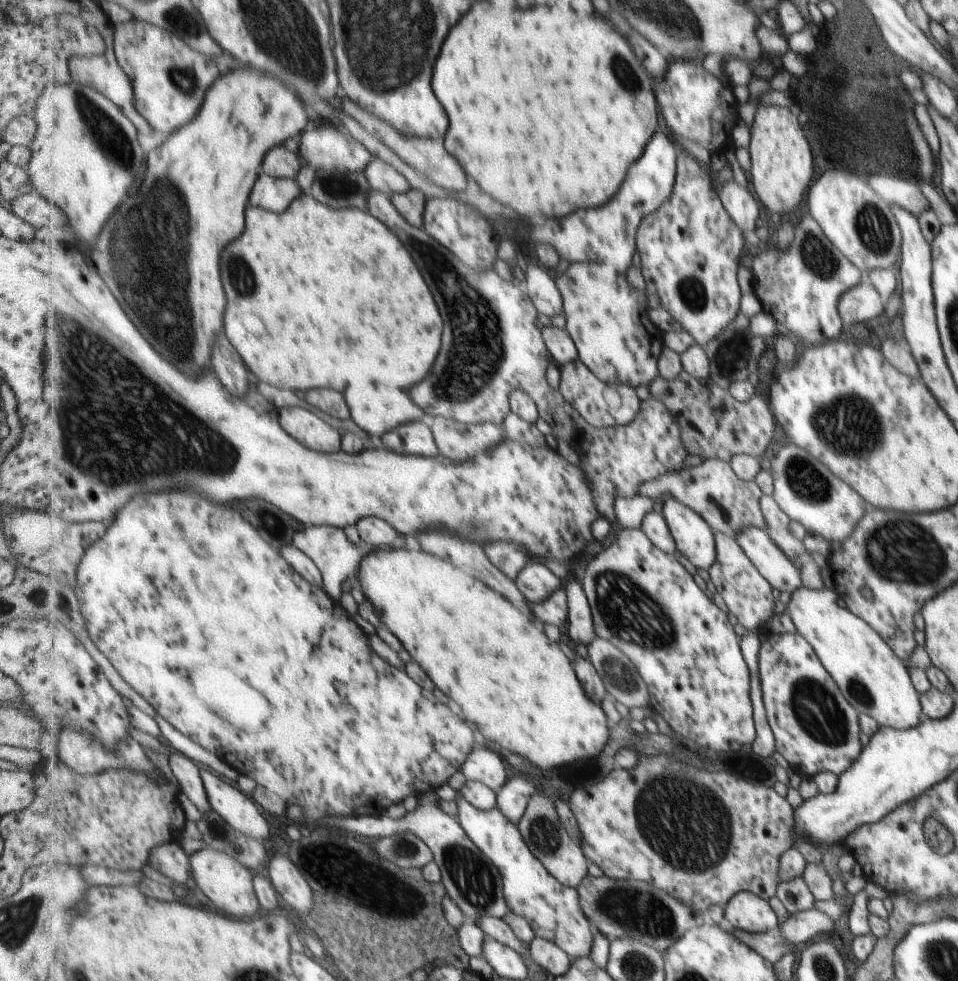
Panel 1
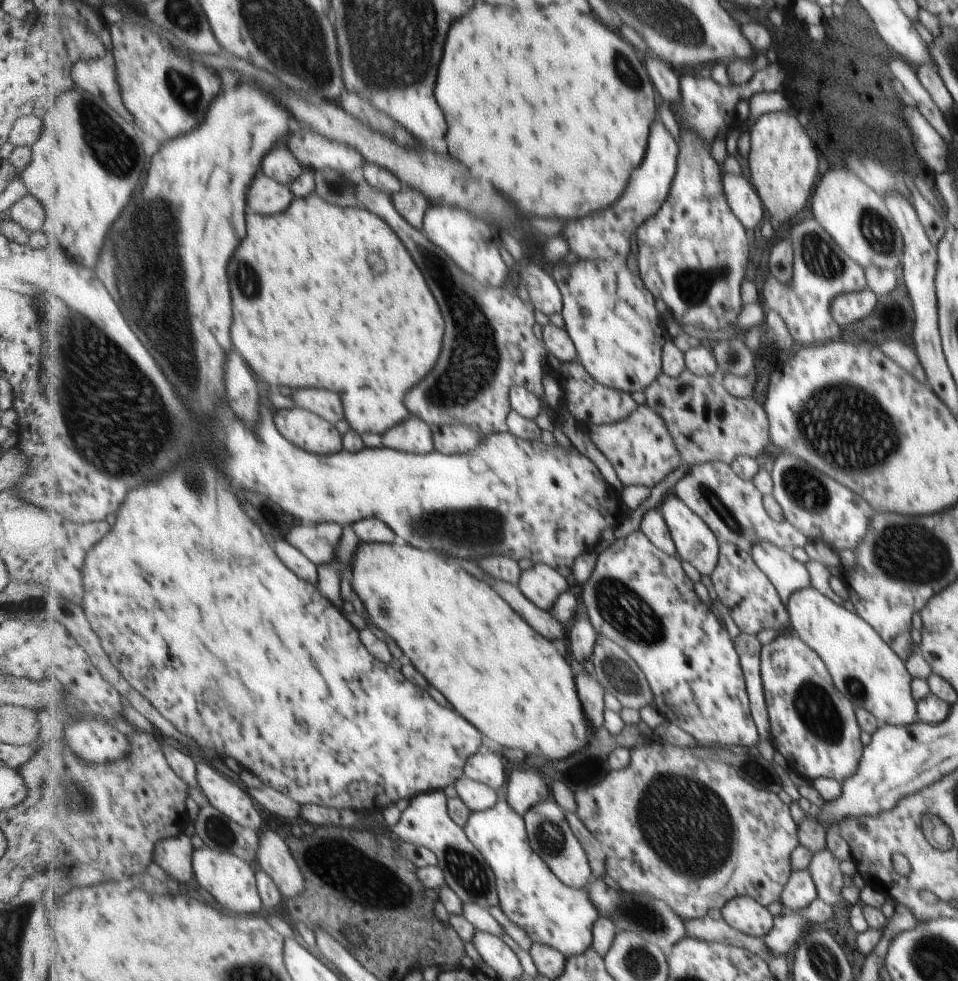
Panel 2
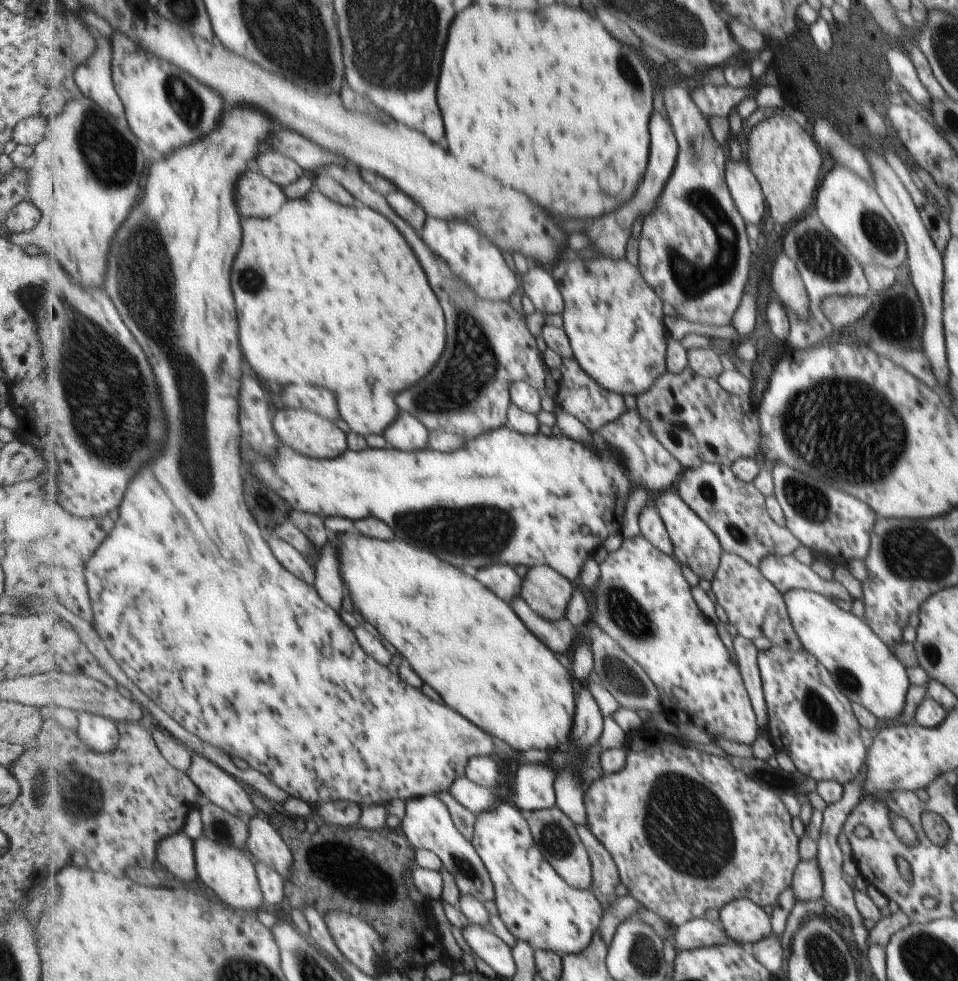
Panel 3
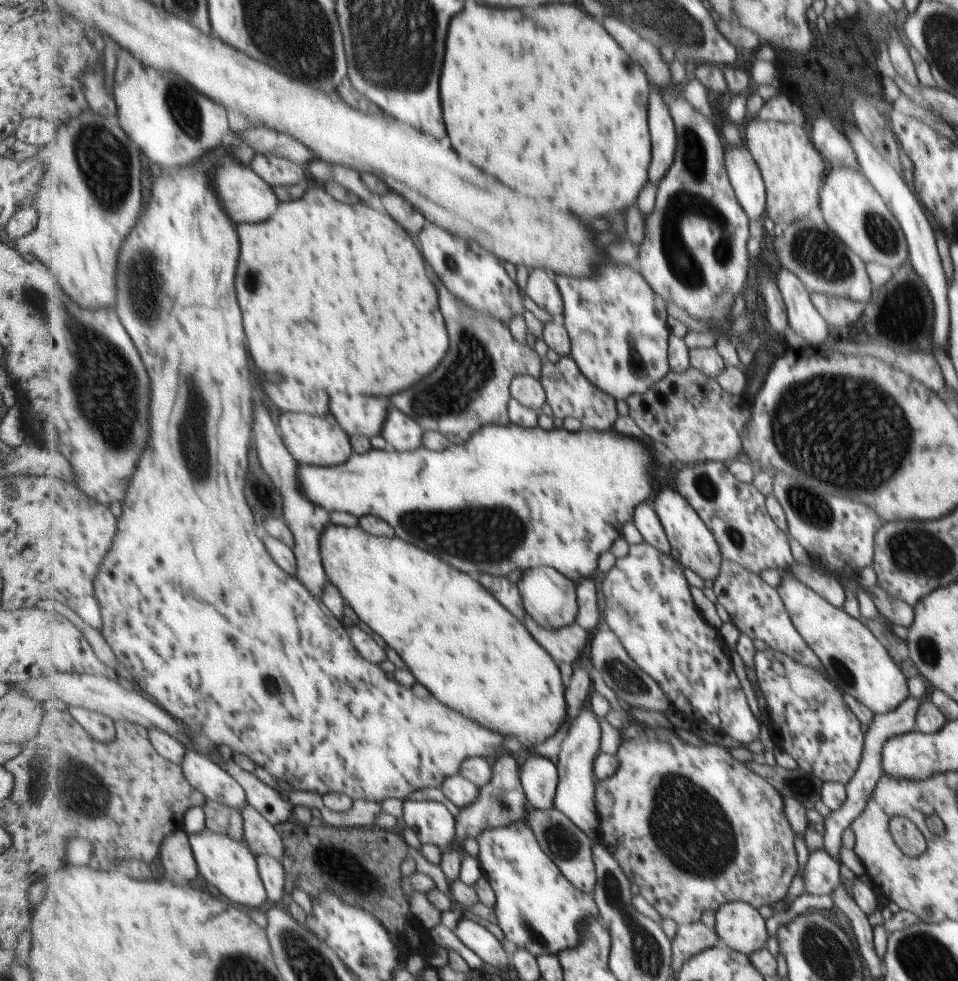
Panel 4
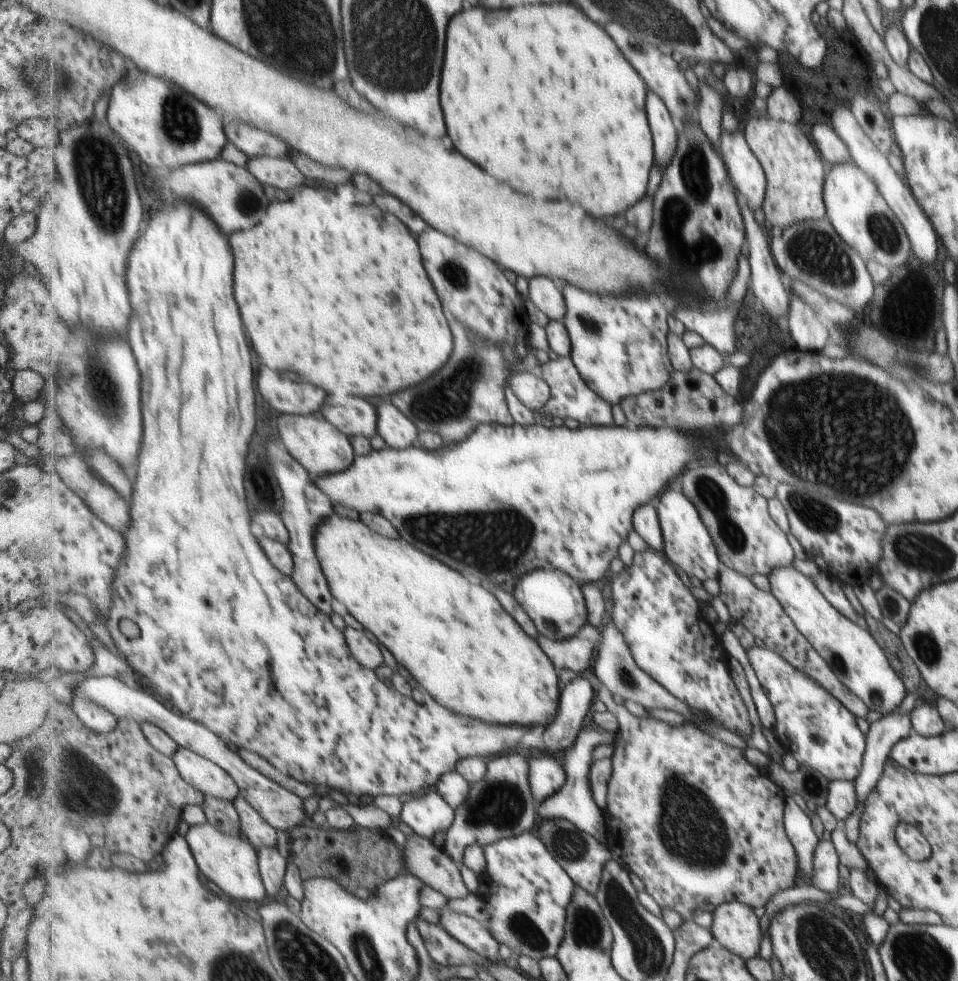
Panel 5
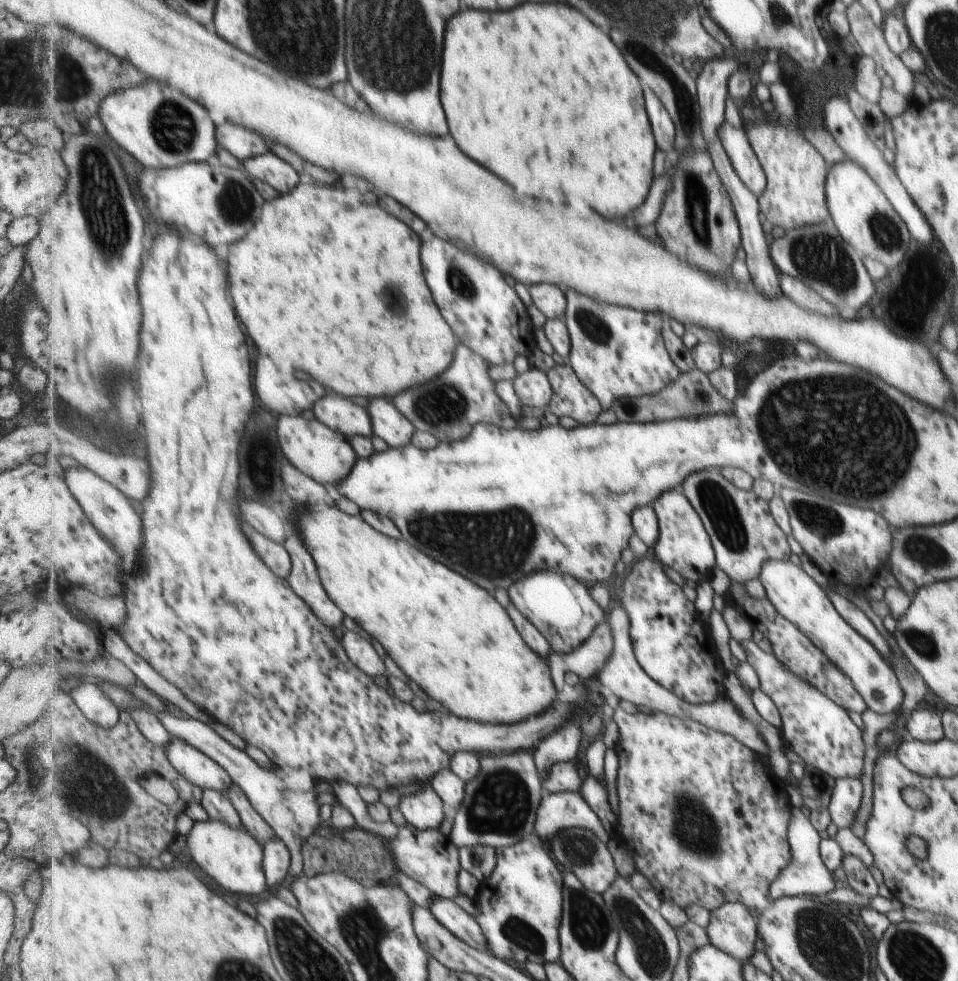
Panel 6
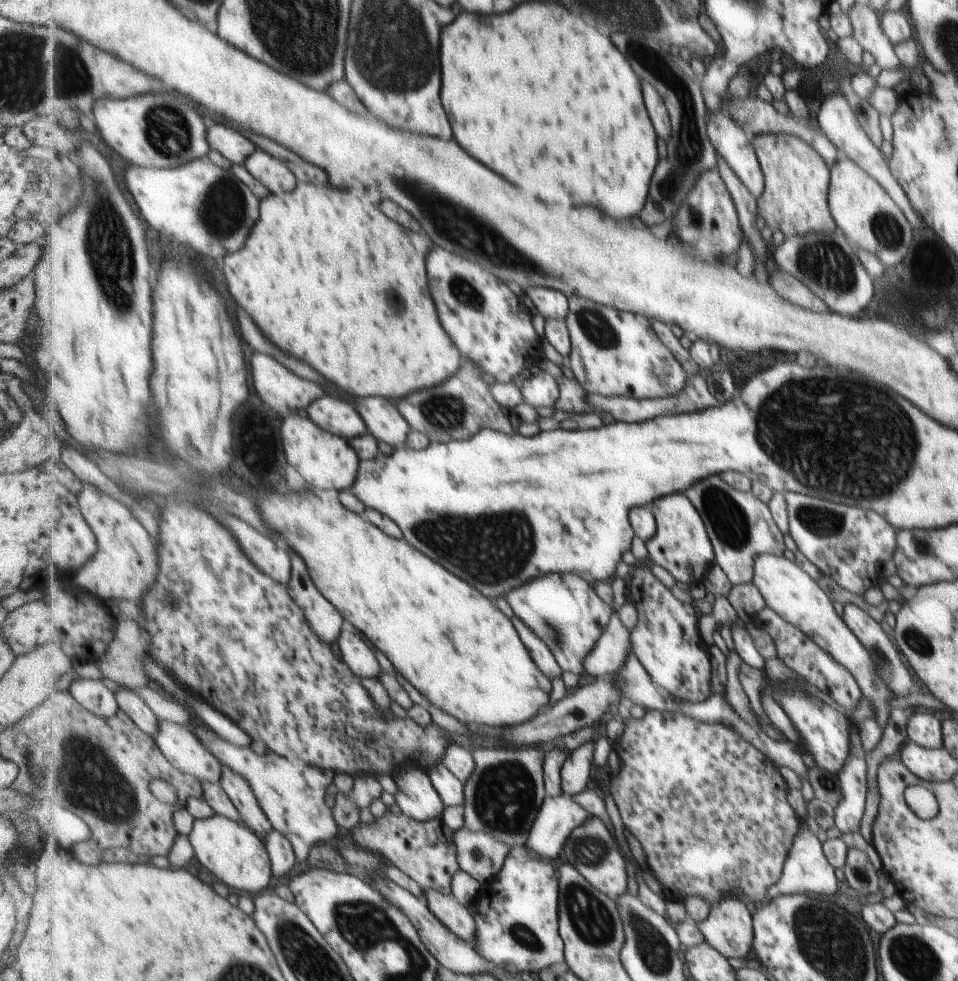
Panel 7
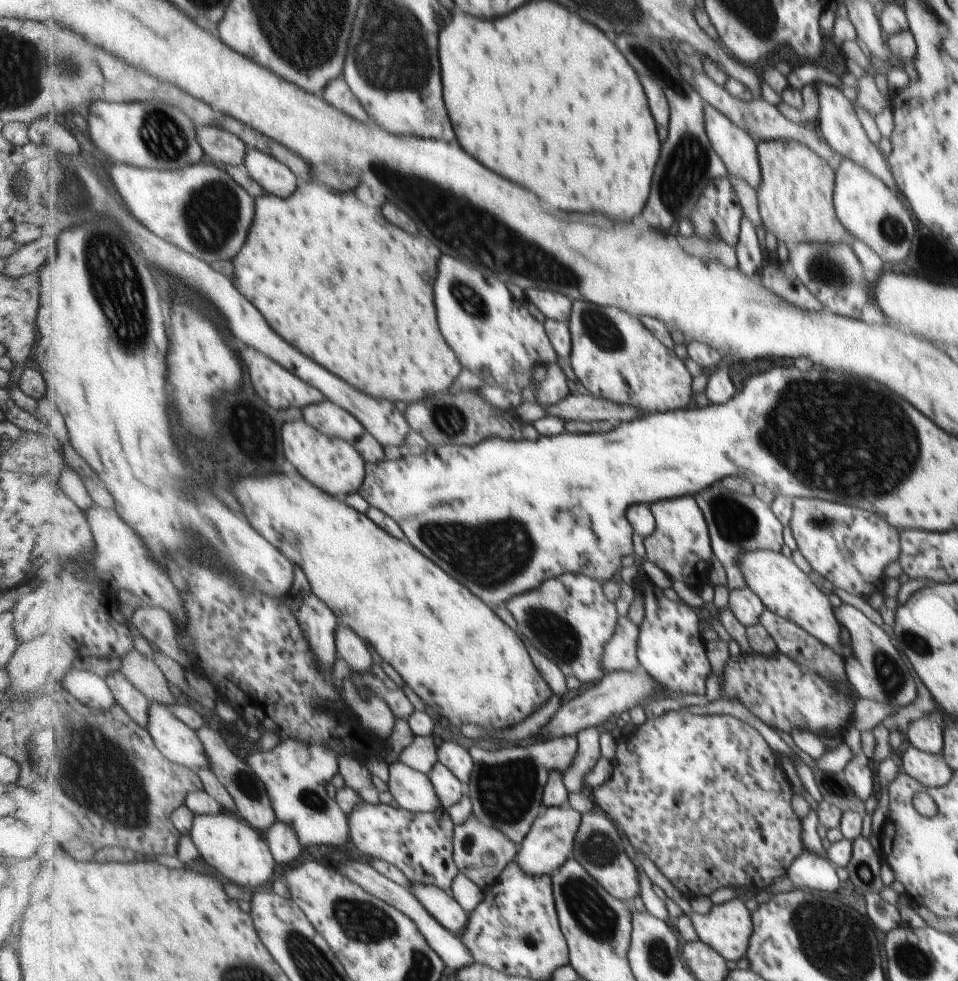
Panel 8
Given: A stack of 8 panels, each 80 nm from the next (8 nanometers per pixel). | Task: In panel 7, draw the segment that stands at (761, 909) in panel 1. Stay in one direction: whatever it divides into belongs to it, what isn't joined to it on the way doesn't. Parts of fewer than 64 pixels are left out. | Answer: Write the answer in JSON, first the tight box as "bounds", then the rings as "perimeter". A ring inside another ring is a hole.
{"bounds":[693,898,752,959],"perimeter":[[[724,898],[710,905],[705,919],[693,922],[719,954],[727,959],[743,959],[743,956],[749,956],[747,952],[752,944],[751,917],[741,901]]]}

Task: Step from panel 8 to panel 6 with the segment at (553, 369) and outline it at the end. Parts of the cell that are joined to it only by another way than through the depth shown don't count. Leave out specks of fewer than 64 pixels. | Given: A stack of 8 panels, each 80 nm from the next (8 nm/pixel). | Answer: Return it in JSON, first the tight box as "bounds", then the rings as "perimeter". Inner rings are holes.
{"bounds":[514,366,554,410],"perimeter":[[[531,366],[530,370],[514,377],[514,387],[523,405],[545,410],[554,397],[554,387],[546,372]]]}

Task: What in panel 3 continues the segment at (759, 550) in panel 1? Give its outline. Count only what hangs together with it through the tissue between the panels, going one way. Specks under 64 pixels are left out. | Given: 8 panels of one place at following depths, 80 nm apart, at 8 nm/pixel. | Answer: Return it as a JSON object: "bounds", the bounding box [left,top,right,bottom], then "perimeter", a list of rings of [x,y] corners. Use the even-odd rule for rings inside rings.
{"bounds":[758,555,853,601],"perimeter":[[[767,555],[761,559],[758,569],[781,594],[789,589],[805,589],[823,595],[826,599],[853,601],[841,583],[820,577],[810,566],[797,561],[793,555]]]}

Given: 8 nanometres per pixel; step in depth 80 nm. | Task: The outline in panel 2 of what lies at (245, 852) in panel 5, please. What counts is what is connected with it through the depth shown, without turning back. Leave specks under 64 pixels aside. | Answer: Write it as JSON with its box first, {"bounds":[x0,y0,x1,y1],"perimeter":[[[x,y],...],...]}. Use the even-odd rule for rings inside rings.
{"bounds":[193,845,263,914],"perimeter":[[[205,845],[197,849],[193,857],[195,880],[202,888],[209,888],[209,892],[228,910],[241,914],[255,914],[263,908],[262,895],[258,891],[256,865],[239,858],[239,855],[228,851],[215,850]]]}

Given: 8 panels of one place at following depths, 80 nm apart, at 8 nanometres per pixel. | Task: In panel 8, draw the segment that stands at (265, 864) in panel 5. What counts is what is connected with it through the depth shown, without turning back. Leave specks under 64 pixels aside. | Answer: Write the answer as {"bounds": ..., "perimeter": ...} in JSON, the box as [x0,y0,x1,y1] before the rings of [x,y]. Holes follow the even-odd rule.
{"bounds":[264,821,303,864],"perimeter":[[[277,821],[264,835],[278,864],[291,864],[301,856],[303,846],[294,826]]]}

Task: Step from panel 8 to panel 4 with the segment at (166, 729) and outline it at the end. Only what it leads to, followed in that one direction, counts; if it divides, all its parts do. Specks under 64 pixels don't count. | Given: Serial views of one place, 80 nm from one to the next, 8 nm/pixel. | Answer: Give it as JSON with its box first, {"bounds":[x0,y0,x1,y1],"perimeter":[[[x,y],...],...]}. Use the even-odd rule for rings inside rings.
{"bounds":[180,749,249,810],"perimeter":[[[187,749],[180,765],[187,780],[207,798],[239,810],[249,805],[243,785],[207,755]]]}

